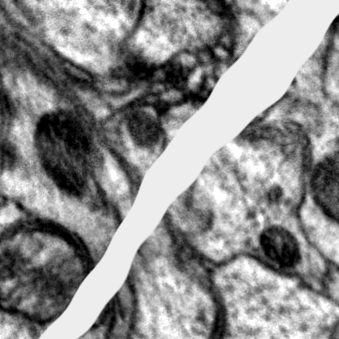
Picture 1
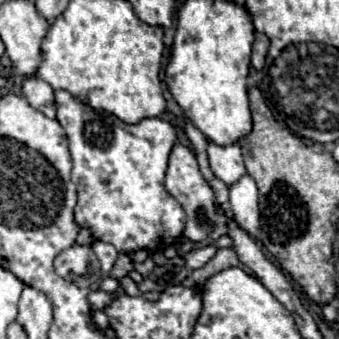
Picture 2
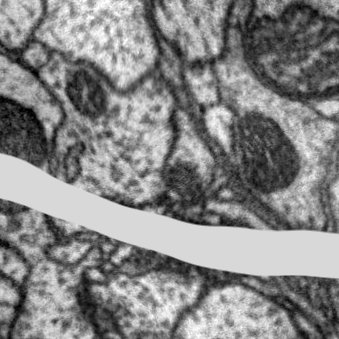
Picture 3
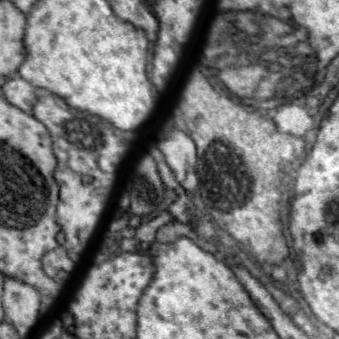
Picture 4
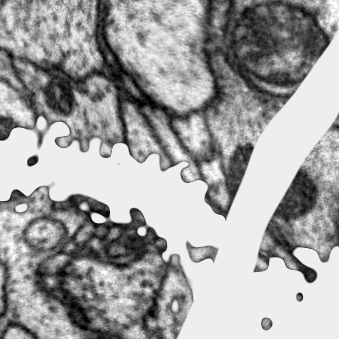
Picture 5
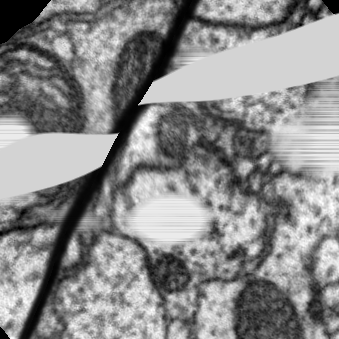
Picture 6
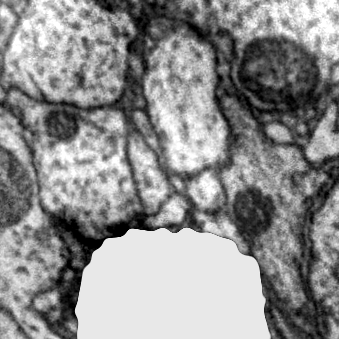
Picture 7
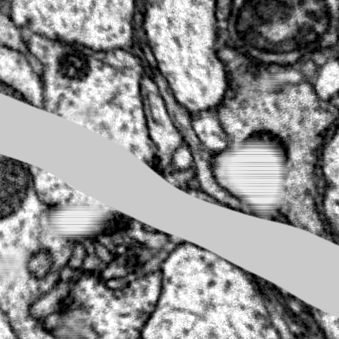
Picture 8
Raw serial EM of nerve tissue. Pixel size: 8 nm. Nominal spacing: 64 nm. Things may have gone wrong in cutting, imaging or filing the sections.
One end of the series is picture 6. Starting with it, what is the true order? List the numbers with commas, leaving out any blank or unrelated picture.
6, 3, 1, 4, 2, 5, 8, 7

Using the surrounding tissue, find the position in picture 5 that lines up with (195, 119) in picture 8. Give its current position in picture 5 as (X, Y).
(184, 135)

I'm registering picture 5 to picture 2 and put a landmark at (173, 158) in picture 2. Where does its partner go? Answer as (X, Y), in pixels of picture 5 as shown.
(127, 117)

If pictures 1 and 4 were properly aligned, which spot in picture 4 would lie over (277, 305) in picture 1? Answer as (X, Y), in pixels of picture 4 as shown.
(93, 80)

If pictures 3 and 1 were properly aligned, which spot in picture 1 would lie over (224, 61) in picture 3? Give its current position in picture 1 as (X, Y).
(136, 275)

